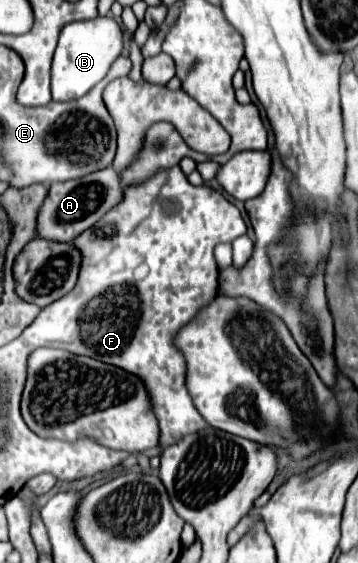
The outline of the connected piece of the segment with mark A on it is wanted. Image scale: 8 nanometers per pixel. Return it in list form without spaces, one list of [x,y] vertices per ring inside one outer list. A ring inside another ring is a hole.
[[[112,166],[92,172],[78,180],[54,182],[42,204],[42,212],[38,212],[38,236],[46,236],[50,240],[74,242],[76,236],[92,228],[108,210],[114,208],[114,204],[120,204],[122,198],[124,198],[124,188],[120,184],[120,174]]]

